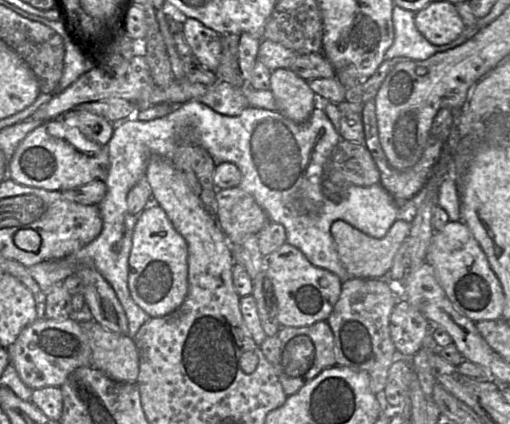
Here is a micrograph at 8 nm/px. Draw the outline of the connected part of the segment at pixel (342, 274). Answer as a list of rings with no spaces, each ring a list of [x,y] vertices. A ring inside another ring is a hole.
[[[190,100],[164,117],[125,121],[114,129],[108,142],[110,164],[104,179],[107,191],[97,204],[102,217],[100,234],[80,250],[60,259],[27,267],[28,271],[44,292],[55,283],[63,282],[82,266],[93,266],[114,289],[128,320],[127,336],[134,338],[151,317],[134,302],[128,288],[128,261],[138,215],[127,212],[127,195],[144,178],[151,154],[171,160],[179,140],[184,140],[202,146],[216,164],[234,163],[241,172],[239,186],[253,196],[269,221],[285,227],[286,242],[298,248],[314,266],[336,274],[342,282],[350,279],[338,257],[330,232],[332,223],[342,220],[371,237],[382,238],[399,218],[400,207],[404,208],[409,202],[396,203],[380,182],[368,187],[350,186],[340,202],[333,202],[323,194],[321,182],[324,166],[341,139],[324,114],[321,104],[318,104],[307,121],[296,123],[279,111],[249,106],[240,114],[230,116],[220,114],[200,101]],[[117,242],[121,242],[119,252],[113,251],[113,245]]]

